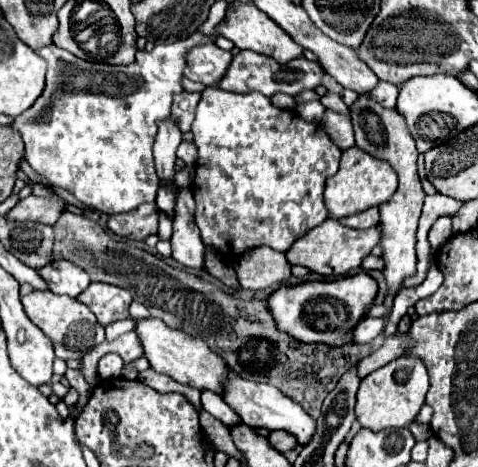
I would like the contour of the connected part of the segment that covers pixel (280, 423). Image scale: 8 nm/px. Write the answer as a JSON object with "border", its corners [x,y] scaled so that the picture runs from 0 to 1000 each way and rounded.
{"border":[[[479,799],[479,807],[471,812],[471,842],[467,842],[471,863],[504,893],[504,901],[517,914],[554,914],[554,919],[592,919],[600,927],[609,927],[621,949],[634,957],[638,949],[646,949],[663,923],[663,901],[613,854],[596,850],[579,829],[559,824],[559,820],[533,820],[533,816],[517,816],[508,807],[500,807],[496,799]]]}

